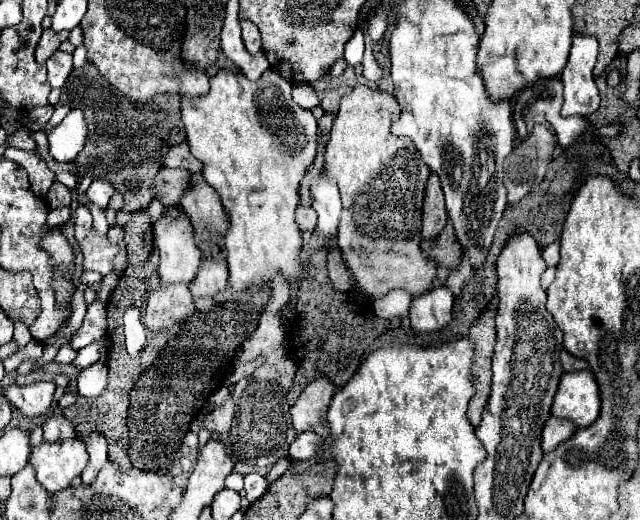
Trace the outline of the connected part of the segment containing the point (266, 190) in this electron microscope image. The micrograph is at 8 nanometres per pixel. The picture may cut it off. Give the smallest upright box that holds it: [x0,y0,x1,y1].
[182,70,318,292]

